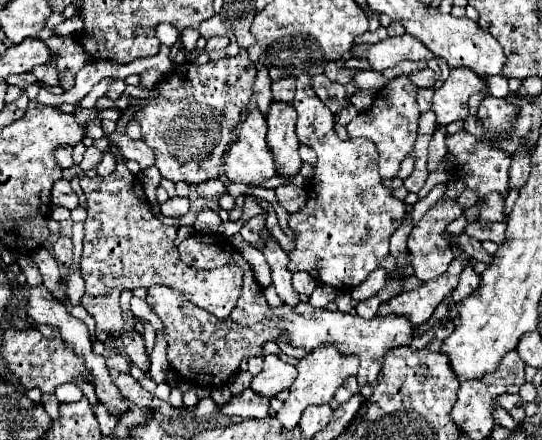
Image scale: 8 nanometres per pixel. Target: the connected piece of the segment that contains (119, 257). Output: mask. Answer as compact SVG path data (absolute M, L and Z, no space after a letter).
M109 145L109 153L115 155L117 167L109 177L83 177L81 189L87 197L87 219L81 255L81 275L85 279L85 293L81 297L83 307L97 321L97 339L103 345L113 345L123 335L123 313L119 307L119 295L125 289L167 285L181 291L191 303L225 319L235 307L241 295L243 271L235 265L225 265L213 271L197 271L179 259L175 245L177 227L163 225L151 211L151 205L143 193L141 179L133 175L115 147Z

